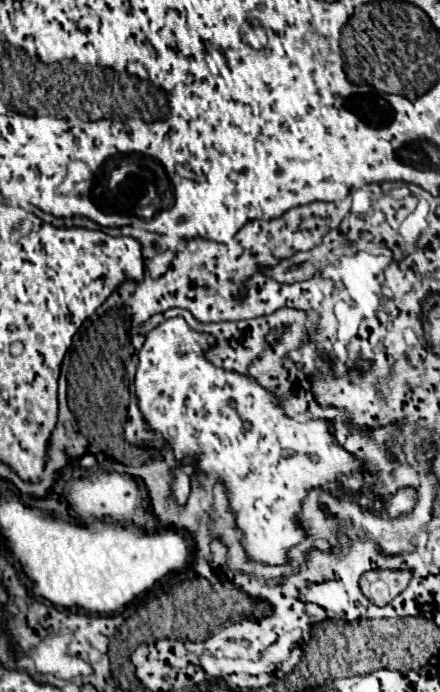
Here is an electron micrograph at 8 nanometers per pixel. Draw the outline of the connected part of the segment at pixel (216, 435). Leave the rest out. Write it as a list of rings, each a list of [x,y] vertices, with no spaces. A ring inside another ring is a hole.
[[[178,316],[162,322],[152,332],[148,332],[144,346],[138,352],[138,368],[134,378],[138,406],[144,416],[146,428],[150,432],[162,434],[162,438],[174,452],[174,460],[178,462],[178,468],[172,468],[174,478],[170,482],[170,496],[176,504],[184,506],[188,502],[192,480],[196,476],[220,482],[226,490],[228,510],[234,514],[236,528],[242,530],[242,546],[248,560],[268,566],[288,564],[288,550],[306,538],[306,528],[296,522],[296,516],[300,514],[302,502],[310,494],[310,490],[328,490],[338,500],[344,496],[338,474],[362,472],[362,488],[356,490],[356,500],[364,512],[396,520],[414,510],[418,502],[416,488],[404,486],[390,496],[372,494],[370,488],[378,484],[376,472],[364,460],[360,460],[356,454],[348,452],[336,442],[334,432],[330,432],[331,428],[334,430],[334,422],[298,424],[293,418],[286,416],[274,394],[270,394],[257,383],[250,382],[248,376],[214,366],[206,358],[206,352],[214,346],[214,336],[192,330],[184,322],[184,318]],[[188,456],[192,456],[192,462],[186,460]]]

